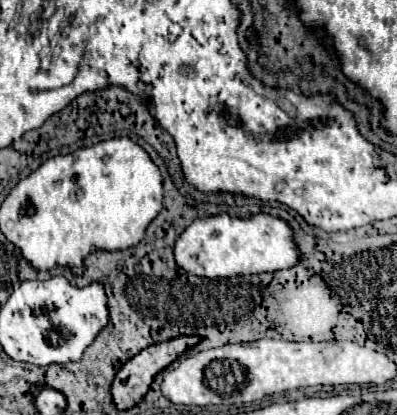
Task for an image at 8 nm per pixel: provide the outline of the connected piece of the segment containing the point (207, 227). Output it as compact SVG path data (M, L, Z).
M259 212L247 218L215 214L207 218L195 218L175 244L175 260L187 272L207 278L231 278L259 272L275 272L293 268L301 262L301 254L295 242L295 232L289 222Z

